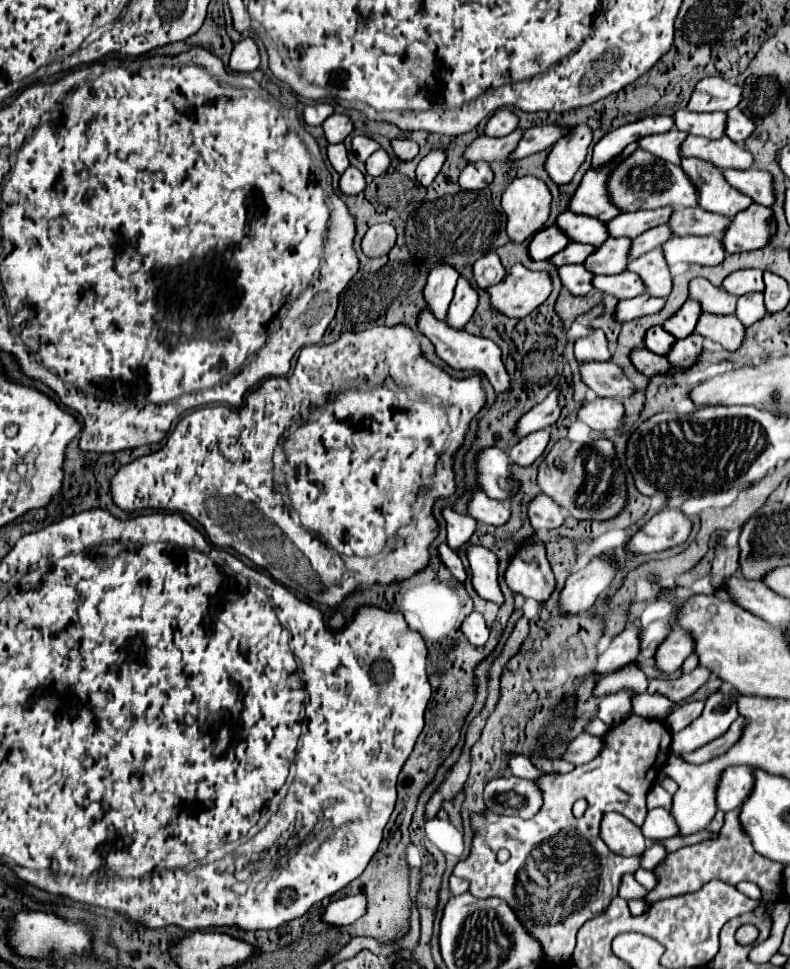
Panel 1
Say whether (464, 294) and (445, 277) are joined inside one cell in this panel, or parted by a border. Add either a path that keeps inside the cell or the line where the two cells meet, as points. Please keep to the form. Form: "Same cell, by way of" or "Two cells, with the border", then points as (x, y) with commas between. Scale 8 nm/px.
Two cells, with the border (446, 320), (447, 311), (449, 310), (449, 305), (453, 300), (454, 290), (457, 281), (460, 279), (460, 276)

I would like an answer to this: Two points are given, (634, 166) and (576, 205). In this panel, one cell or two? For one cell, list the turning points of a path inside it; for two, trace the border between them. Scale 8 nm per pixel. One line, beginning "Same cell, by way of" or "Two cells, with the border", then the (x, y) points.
Two cells, with the border (616, 163), (616, 167), (610, 171), (608, 188), (610, 190), (610, 198), (622, 208), (622, 212)

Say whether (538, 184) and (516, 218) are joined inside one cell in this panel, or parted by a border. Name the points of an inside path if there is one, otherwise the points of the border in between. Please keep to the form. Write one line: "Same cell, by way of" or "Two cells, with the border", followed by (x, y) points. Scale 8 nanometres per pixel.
Same cell, by way of (527, 202)

